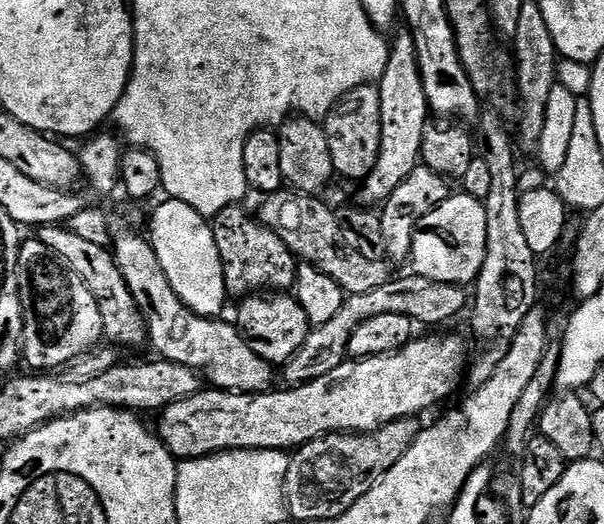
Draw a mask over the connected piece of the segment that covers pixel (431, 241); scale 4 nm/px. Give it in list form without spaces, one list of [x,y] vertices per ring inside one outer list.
[[[453,194],[438,206],[413,230],[413,246],[409,261],[414,275],[433,278],[433,282],[449,282],[460,286],[474,285],[485,262],[485,210],[483,202],[466,194]]]

